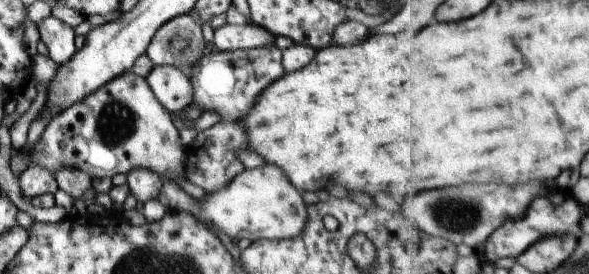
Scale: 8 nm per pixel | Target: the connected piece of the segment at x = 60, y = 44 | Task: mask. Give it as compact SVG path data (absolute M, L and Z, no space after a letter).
M50 16L44 19L38 27L41 40L47 45L48 57L57 66L65 64L77 52L76 35L73 28L66 23Z

